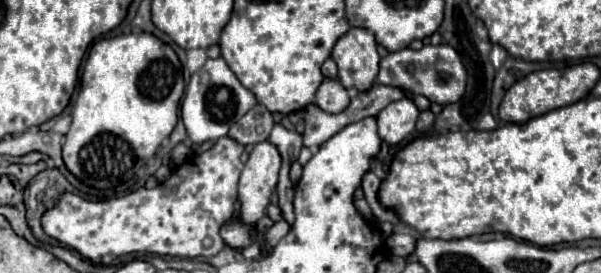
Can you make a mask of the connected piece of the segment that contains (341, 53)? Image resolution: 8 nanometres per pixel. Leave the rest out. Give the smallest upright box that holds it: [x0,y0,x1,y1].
[332,27,380,89]

